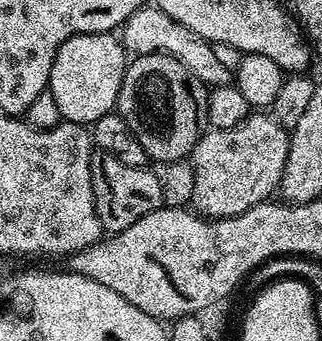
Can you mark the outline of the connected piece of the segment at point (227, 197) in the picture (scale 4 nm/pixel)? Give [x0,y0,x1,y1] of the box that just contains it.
[190,111,289,219]

